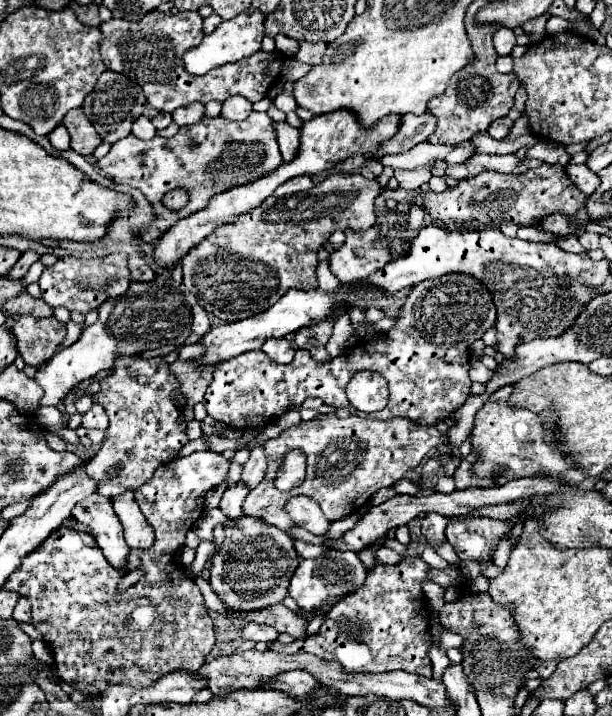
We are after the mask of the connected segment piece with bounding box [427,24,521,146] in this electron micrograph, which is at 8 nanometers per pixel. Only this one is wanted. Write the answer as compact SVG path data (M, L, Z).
M465 24L465 28L473 48L473 60L463 70L455 72L455 76L451 76L443 94L427 102L427 112L437 118L437 128L427 138L427 142L431 144L455 146L463 140L471 140L477 132L485 132L493 120L507 116L507 112L513 108L515 92L521 86L515 74L499 74L495 68L497 60L497 52L493 48L495 30L485 26L475 28L475 24Z

